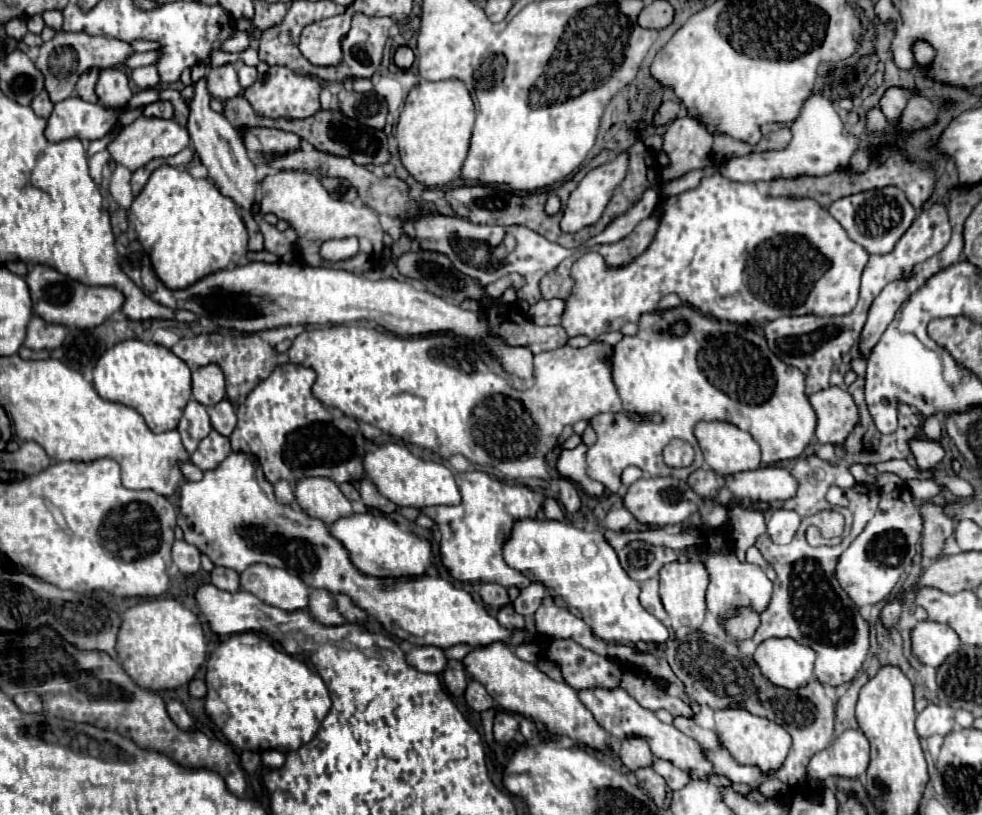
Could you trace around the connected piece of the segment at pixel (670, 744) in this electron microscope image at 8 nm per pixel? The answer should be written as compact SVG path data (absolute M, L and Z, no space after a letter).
M597 686L597 688L579 690L579 698L593 712L595 720L599 722L599 726L605 728L609 734L613 734L617 738L639 736L639 738L647 740L655 758L669 760L677 768L689 772L691 776L697 776L699 780L707 782L709 776L713 774L713 764L709 762L709 758L705 756L705 748L697 740L693 740L693 738L685 736L683 732L679 732L673 724L663 724L651 710L639 706L637 700L633 700L625 690L621 690L621 688L607 690L607 688L599 688Z

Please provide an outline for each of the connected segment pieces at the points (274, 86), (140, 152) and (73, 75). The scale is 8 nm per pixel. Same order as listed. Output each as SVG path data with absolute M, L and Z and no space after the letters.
M271 66L267 72L267 82L257 80L251 88L247 88L243 94L249 100L249 104L253 108L259 108L259 116L265 118L287 118L287 120L295 120L295 118L309 118L315 112L321 110L319 106L319 92L321 92L321 84L311 78L311 76L299 76L283 66Z
M139 116L133 124L123 126L117 140L113 140L107 150L111 154L111 158L117 164L123 164L125 168L129 168L131 172L145 166L147 162L151 162L153 158L167 158L167 156L175 156L177 152L181 152L183 148L187 148L191 144L191 136L187 132L185 126L181 126L175 120L165 120L165 118L147 118L147 116Z
M59 32L53 40L45 42L39 48L39 58L35 60L37 68L45 76L45 90L49 92L53 102L61 102L69 96L75 96L75 84L79 76L87 68L115 68L123 64L135 50L131 48L129 42L119 42L119 40L109 40L103 36L89 36L89 34L73 34L73 32Z

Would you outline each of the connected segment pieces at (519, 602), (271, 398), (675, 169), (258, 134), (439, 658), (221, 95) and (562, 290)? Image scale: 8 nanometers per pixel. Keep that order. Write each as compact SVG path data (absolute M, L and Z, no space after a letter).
M531 582L527 588L521 590L517 600L513 602L513 608L523 616L533 616L535 610L541 606L545 596L545 586L541 582Z
M299 364L277 366L237 408L237 426L229 436L231 448L233 452L255 454L271 484L277 480L297 482L309 476L323 476L341 484L357 482L365 474L365 438L357 422L323 406L311 394L315 378L311 368Z
M691 116L675 118L663 136L663 152L671 164L661 170L661 180L673 180L689 170L703 168L709 160L713 136Z
M249 128L243 132L243 144L249 152L259 152L267 158L275 154L287 154L301 148L301 138L293 132L275 128Z
M437 646L411 648L405 654L405 658L407 658L407 662L411 662L411 666L415 666L415 670L429 672L429 674L441 674L445 670L445 664L447 664L443 650Z
M223 64L219 68L211 68L207 74L207 90L211 96L219 100L227 100L243 92L239 80L237 80L237 70L233 64Z
M571 258L561 262L557 270L553 270L543 278L543 288L541 288L543 298L567 298L573 286L569 272L571 272Z

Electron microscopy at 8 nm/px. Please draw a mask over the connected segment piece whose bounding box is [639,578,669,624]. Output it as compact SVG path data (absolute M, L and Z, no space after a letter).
M651 578L651 580L641 582L641 598L639 600L641 600L641 606L649 614L653 614L655 618L659 618L665 624L669 622L667 612L665 612L663 604L661 604L661 598L659 598L659 580L657 578Z

